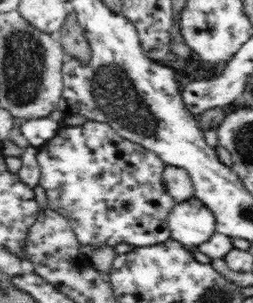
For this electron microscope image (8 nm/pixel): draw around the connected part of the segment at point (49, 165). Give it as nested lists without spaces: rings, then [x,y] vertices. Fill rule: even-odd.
[[[87,120],[84,124],[77,126],[62,124],[56,131],[56,134],[50,138],[46,144],[39,147],[36,158],[41,168],[39,185],[45,190],[49,202],[48,207],[54,210],[54,212],[60,213],[64,218],[67,218],[70,221],[72,230],[75,232],[81,245],[92,245],[94,247],[116,246],[116,244],[125,242],[126,244],[132,244],[135,247],[147,247],[148,245],[160,244],[162,241],[171,238],[167,216],[171,213],[176,201],[174,201],[172,196],[170,196],[168,191],[164,188],[162,174],[166,165],[165,162],[155,152],[144,148],[143,145],[136,144],[135,142],[126,140],[123,136],[120,136],[110,124],[94,120]]]

